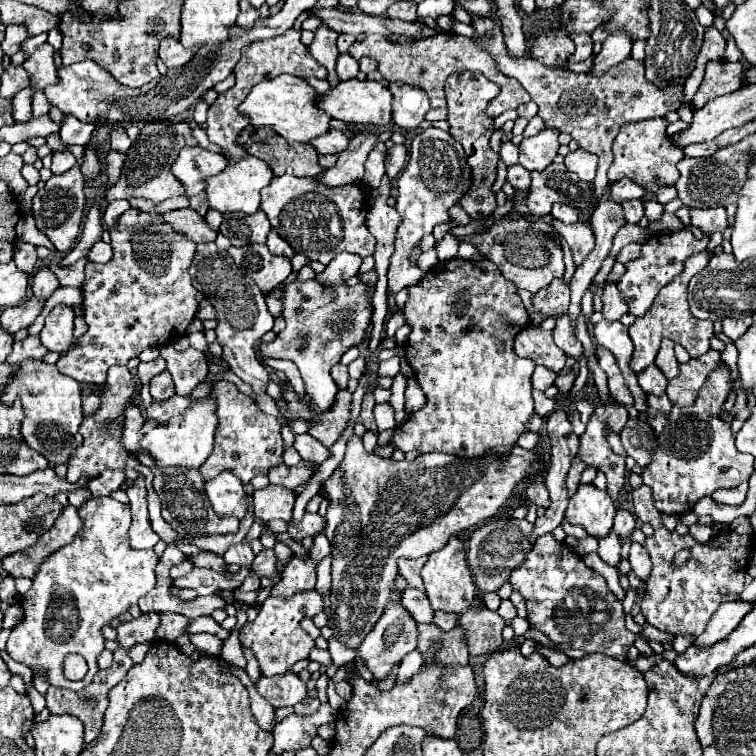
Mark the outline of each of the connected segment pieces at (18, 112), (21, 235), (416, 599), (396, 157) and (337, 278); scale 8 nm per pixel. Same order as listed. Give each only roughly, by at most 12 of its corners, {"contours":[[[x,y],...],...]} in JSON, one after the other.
{"contours":[[[30,87],[12,99],[14,119],[24,123],[32,119]],[[32,215],[22,217],[16,229],[24,243],[52,245],[36,227]],[[406,589],[402,605],[416,623],[432,623],[434,609],[424,591]],[[394,145],[386,155],[386,175],[392,179],[404,169],[406,147]],[[336,255],[316,275],[322,285],[342,285],[358,275],[362,257]]]}

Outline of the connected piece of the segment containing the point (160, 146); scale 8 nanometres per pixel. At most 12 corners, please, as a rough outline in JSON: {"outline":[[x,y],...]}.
{"outline":[[146,123],[106,201],[184,195],[172,173],[186,145],[168,123]]}

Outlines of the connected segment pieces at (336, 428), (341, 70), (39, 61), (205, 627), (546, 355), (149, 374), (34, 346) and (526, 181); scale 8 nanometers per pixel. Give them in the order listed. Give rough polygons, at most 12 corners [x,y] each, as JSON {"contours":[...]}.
{"contours":[[[338,391],[330,413],[308,431],[330,449],[350,423],[352,393]],[[342,53],[336,63],[336,73],[342,81],[354,79],[358,61]],[[42,43],[26,61],[32,91],[58,81],[54,47]],[[212,617],[188,621],[186,633],[212,633],[226,641],[228,631]],[[528,325],[514,341],[520,357],[554,373],[566,365],[566,353],[552,331]],[[162,357],[138,365],[138,379],[148,383],[166,369]],[[38,335],[14,341],[8,363],[42,359],[48,353]],[[522,165],[508,167],[508,183],[526,197],[530,173]]]}

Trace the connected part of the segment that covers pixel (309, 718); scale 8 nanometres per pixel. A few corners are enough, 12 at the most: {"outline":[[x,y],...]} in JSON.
{"outline":[[336,711],[288,715],[274,727],[274,753],[310,747]]}

